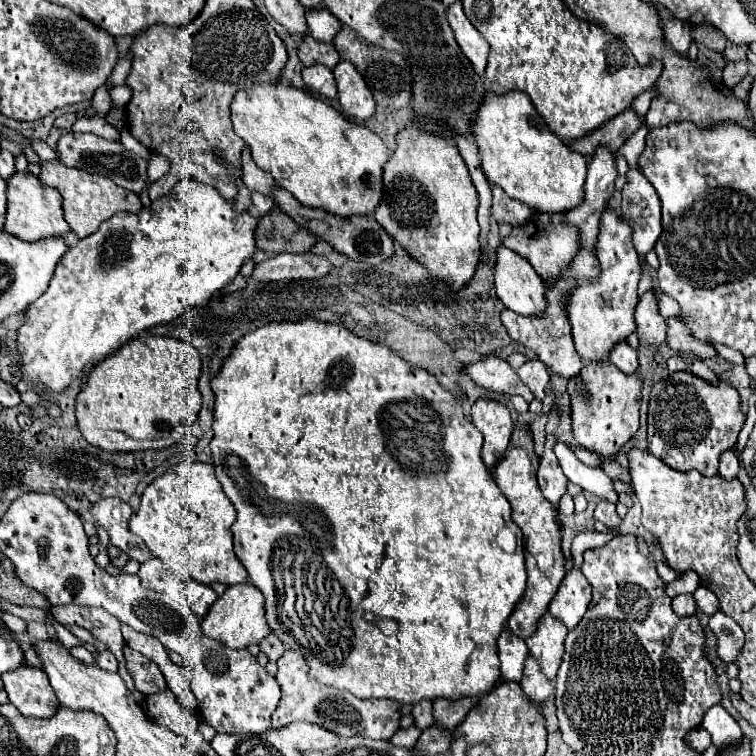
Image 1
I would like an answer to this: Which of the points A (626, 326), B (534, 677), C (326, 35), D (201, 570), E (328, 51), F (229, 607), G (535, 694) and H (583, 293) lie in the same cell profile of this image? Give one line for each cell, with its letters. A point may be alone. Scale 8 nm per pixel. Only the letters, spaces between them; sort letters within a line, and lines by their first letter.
A H
B G
C
D
E
F

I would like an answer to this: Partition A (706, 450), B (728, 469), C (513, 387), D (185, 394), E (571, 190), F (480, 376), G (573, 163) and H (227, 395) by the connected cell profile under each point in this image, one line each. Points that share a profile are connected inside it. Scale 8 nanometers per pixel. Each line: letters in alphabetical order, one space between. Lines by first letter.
A
B
C F
D
E G
H

